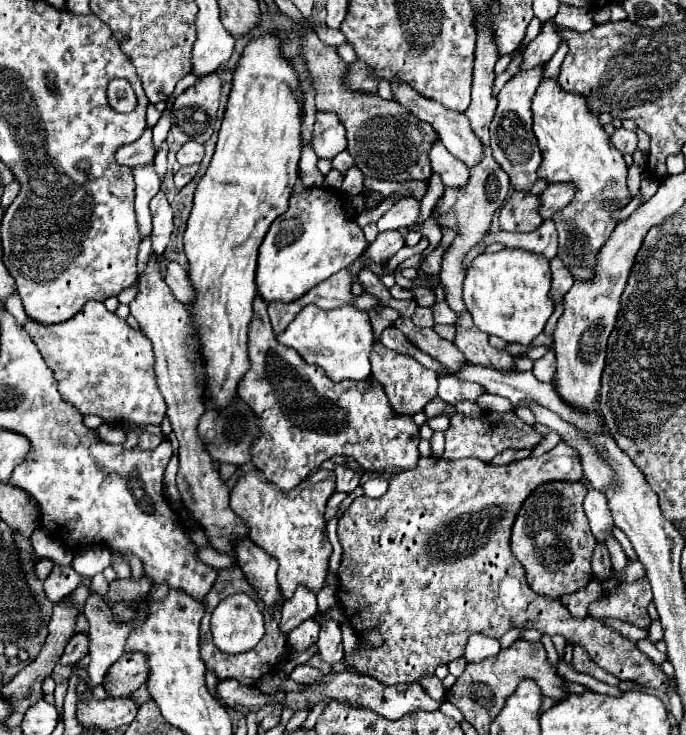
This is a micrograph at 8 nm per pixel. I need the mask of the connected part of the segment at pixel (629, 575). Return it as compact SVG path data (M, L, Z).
M630 561L626 567L626 573L614 573L614 577L618 581L636 581L636 579L644 579L646 571L640 561Z

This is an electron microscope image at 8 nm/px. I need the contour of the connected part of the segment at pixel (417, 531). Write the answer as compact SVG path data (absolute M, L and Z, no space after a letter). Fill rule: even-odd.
M560 441L540 457L528 457L502 467L488 465L480 459L446 461L442 457L422 457L412 471L392 475L390 487L382 497L354 499L338 519L338 539L344 553L336 595L360 643L364 641L358 655L344 659L348 669L376 677L384 685L414 683L422 675L432 675L438 665L462 657L468 635L474 631L500 639L510 627L534 627L546 635L562 635L574 647L584 647L598 667L618 679L668 691L668 677L650 657L640 653L630 639L590 615L576 619L560 601L536 595L526 583L522 563L512 555L510 529L522 501L546 481L580 479L580 455L576 455L568 443Z

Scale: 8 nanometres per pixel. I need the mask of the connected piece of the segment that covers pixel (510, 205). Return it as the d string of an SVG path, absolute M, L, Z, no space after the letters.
M512 191L506 203L500 207L500 229L502 231L534 231L542 225L540 217L540 195L530 191Z

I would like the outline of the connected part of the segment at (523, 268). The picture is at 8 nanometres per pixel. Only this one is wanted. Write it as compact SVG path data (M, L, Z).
M524 249L482 253L466 267L464 303L480 331L502 337L508 343L528 345L542 333L554 311L554 305L548 299L550 281L550 265L542 255L528 253Z

